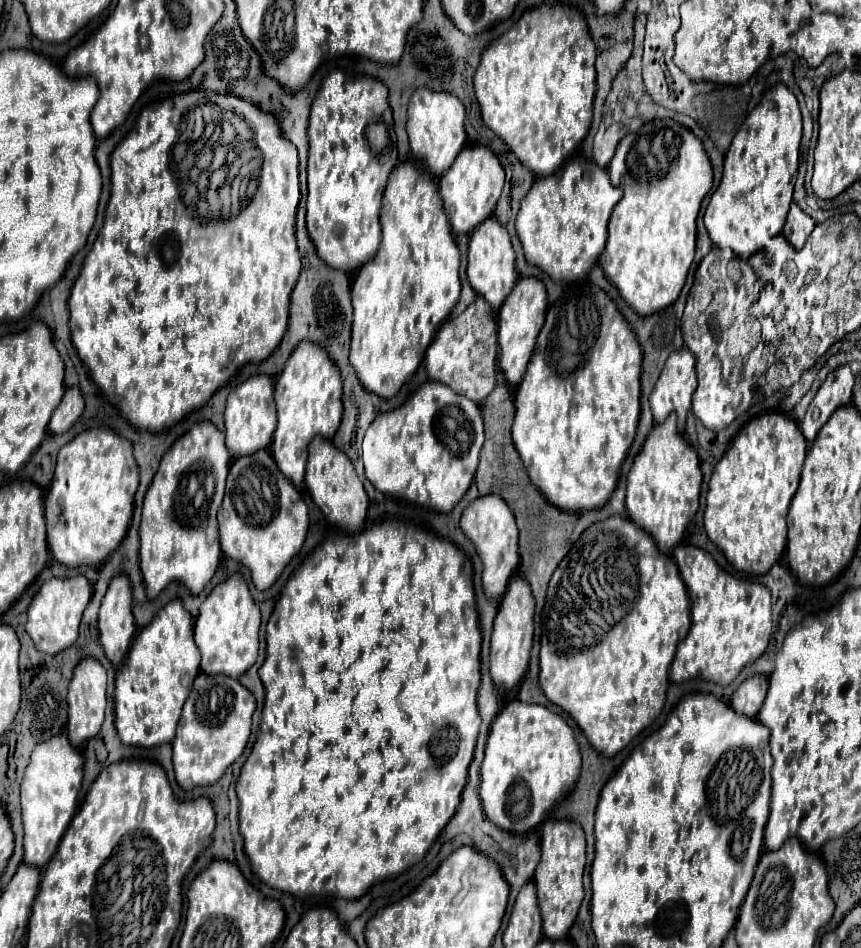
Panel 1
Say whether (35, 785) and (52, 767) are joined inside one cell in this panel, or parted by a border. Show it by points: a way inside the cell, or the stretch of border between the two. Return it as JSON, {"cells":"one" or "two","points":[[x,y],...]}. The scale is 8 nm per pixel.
{"cells":"one","points":[[44,778]]}

